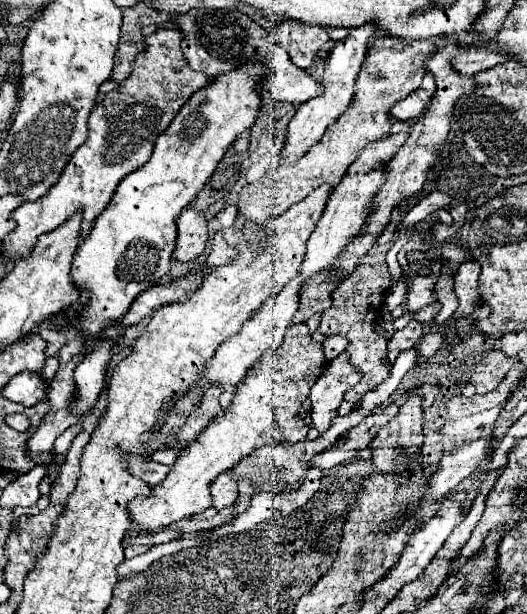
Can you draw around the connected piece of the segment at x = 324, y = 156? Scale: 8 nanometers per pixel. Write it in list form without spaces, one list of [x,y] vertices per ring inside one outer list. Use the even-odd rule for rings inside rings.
[[[383,36],[375,38],[365,68],[359,72],[359,86],[355,104],[351,110],[339,116],[339,120],[327,128],[323,138],[307,152],[299,162],[295,164],[283,164],[277,170],[269,170],[263,178],[259,178],[253,184],[247,184],[237,198],[239,206],[239,222],[251,220],[251,222],[267,222],[273,214],[285,212],[285,208],[293,206],[295,202],[301,202],[309,192],[313,192],[321,184],[337,186],[341,178],[345,176],[349,164],[359,156],[359,150],[363,146],[371,144],[373,138],[381,138],[391,128],[391,116],[389,108],[403,100],[409,94],[409,88],[413,84],[419,84],[423,80],[423,62],[441,46],[447,44],[447,38],[429,38],[429,40],[413,40],[403,42],[399,38]],[[379,72],[387,72],[385,78],[375,78]]]

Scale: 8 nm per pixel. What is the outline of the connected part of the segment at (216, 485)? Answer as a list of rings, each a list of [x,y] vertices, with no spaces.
[[[227,472],[217,476],[215,482],[211,484],[211,496],[213,496],[213,506],[217,510],[233,506],[237,500],[237,482],[233,482]]]

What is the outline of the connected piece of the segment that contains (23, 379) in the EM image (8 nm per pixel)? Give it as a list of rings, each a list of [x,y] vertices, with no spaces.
[[[17,374],[1,392],[5,398],[19,402],[23,406],[33,406],[41,402],[49,394],[49,382],[41,378],[41,374]]]

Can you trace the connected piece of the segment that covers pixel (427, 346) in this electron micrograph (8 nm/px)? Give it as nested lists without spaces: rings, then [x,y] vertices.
[[[435,330],[435,332],[427,334],[427,336],[423,336],[423,340],[421,340],[421,344],[417,346],[417,350],[419,350],[419,354],[421,354],[421,356],[431,358],[431,356],[439,350],[441,342],[443,342],[443,336],[441,336],[441,332],[439,332],[439,330]]]

